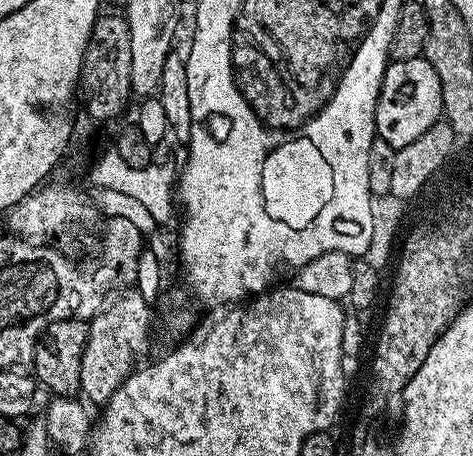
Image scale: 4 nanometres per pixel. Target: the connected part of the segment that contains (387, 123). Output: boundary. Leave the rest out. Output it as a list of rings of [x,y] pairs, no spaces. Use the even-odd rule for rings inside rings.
[[[421,56],[410,60],[393,60],[385,68],[381,89],[377,94],[376,135],[395,150],[408,146],[415,142],[415,138],[419,138],[419,134],[424,134],[426,130],[431,130],[431,126],[439,123],[443,116],[442,106],[443,90],[431,62]]]

